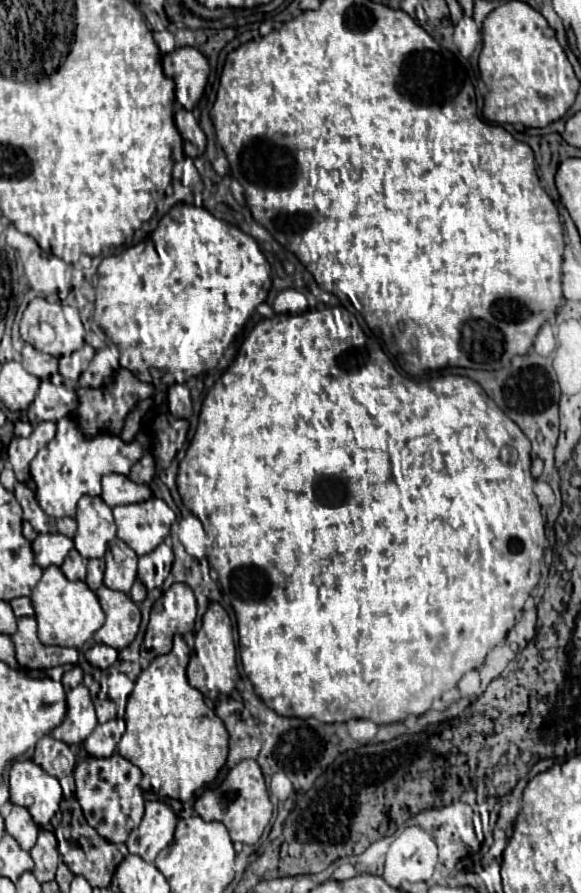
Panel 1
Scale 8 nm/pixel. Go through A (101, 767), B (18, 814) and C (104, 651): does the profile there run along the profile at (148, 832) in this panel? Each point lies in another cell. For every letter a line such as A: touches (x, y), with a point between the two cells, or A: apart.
A: touches (139, 823)
B: apart
C: apart

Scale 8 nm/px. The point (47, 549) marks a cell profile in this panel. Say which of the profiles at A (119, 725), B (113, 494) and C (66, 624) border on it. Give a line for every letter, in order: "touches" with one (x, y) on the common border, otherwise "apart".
A: apart
B: apart
C: touches (51, 565)

